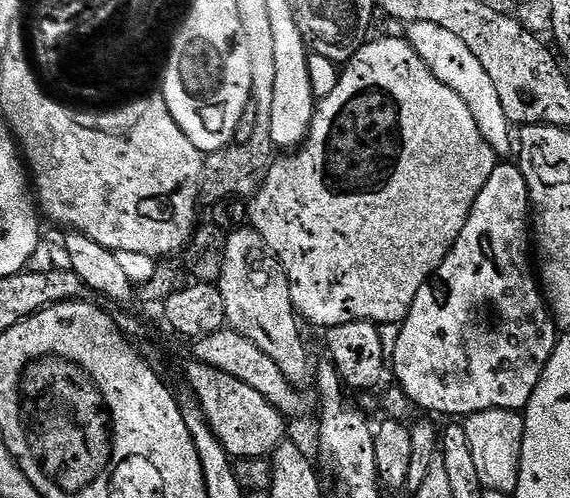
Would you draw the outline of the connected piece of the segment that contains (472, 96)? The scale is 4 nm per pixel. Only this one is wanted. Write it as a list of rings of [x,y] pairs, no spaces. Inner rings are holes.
[[[433,21],[412,23],[406,28],[406,31],[407,42],[411,44],[417,57],[421,57],[425,65],[429,65],[433,77],[449,85],[449,89],[453,89],[453,93],[457,93],[457,97],[461,97],[461,101],[469,105],[469,113],[473,113],[473,121],[477,121],[477,129],[481,129],[481,137],[489,141],[496,156],[510,156],[507,154],[510,151],[512,154],[513,151],[513,124],[505,117],[505,109],[501,106],[501,97],[497,94],[493,80],[490,79],[489,73],[485,73],[481,61],[473,57],[469,45],[465,45],[461,37],[456,37],[454,33],[441,29],[441,25],[433,25]]]

